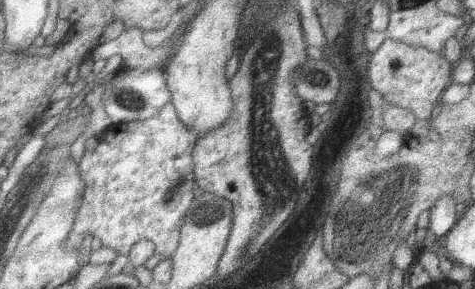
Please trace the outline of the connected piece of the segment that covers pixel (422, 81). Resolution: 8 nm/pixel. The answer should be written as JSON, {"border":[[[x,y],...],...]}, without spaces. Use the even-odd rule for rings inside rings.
{"border":[[[384,39],[370,57],[368,81],[372,89],[380,93],[384,105],[410,109],[416,115],[416,121],[430,119],[430,113],[440,101],[444,89],[452,85],[452,65],[444,59],[444,53],[416,49],[402,41]]]}

